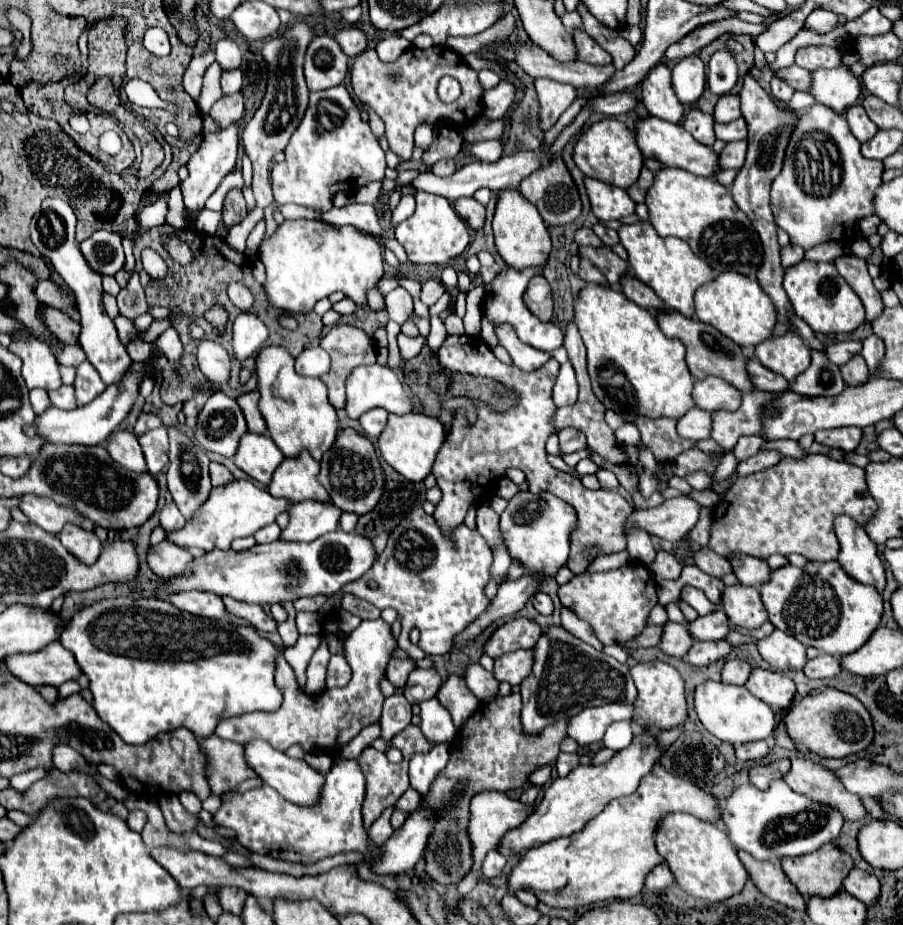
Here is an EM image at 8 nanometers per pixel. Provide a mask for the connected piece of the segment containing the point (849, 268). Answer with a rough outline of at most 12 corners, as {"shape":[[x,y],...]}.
{"shape":[[847,254],[833,264],[861,298],[867,320],[883,312],[863,258]]}

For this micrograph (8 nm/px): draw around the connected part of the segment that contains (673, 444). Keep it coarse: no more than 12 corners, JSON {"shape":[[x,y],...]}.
{"shape":[[643,420],[637,446],[657,462],[673,462],[695,448],[695,440],[677,434],[677,420]]}

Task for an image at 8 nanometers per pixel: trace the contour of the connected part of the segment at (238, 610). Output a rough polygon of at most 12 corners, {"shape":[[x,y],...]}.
{"shape":[[223,596],[227,612],[275,632],[277,624],[255,604]]}

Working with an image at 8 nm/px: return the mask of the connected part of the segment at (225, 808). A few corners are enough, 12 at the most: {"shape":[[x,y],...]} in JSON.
{"shape":[[355,760],[303,808],[273,788],[231,792],[213,822],[251,852],[313,864],[367,852]]}

